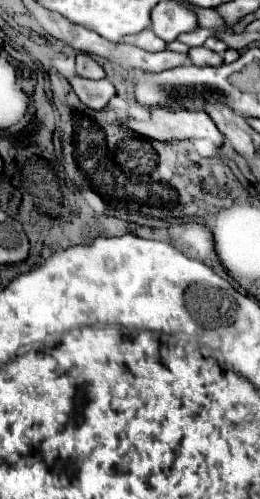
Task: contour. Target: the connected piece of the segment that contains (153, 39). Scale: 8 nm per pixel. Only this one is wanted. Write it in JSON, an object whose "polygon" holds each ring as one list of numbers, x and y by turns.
{"polygon":[[144,29,138,35,126,35,122,41,130,43,130,45,136,45,144,51,162,51,162,49,166,49,166,43,160,37,156,37,152,29]]}

